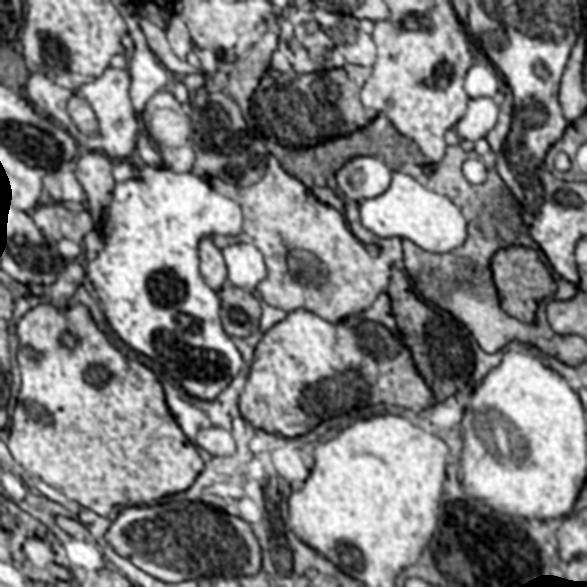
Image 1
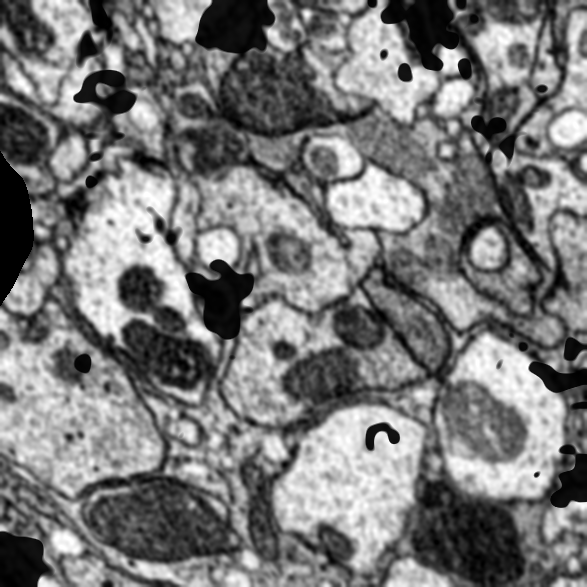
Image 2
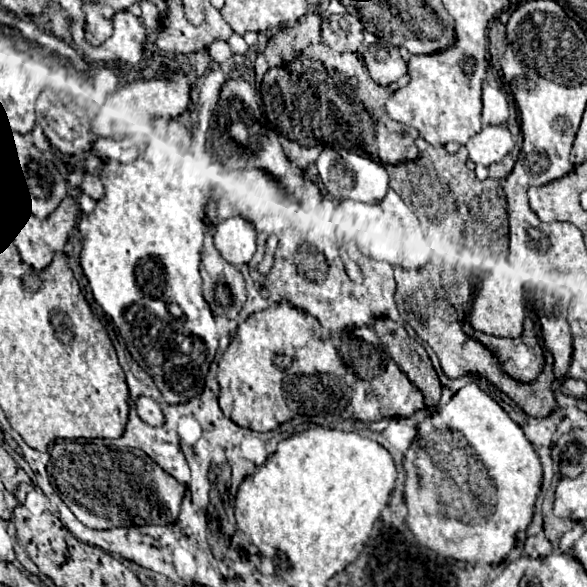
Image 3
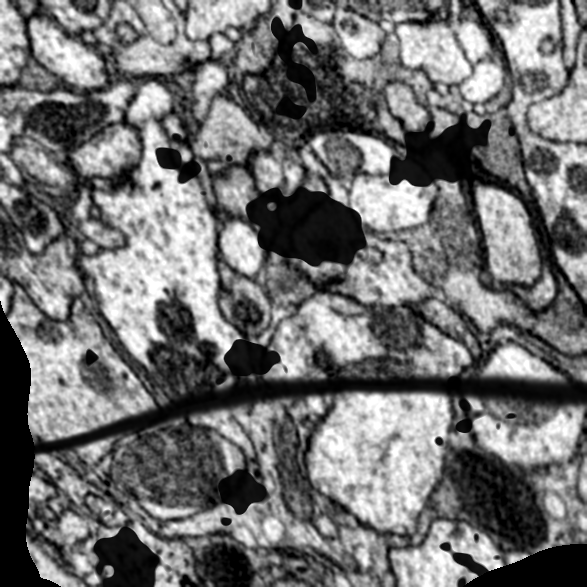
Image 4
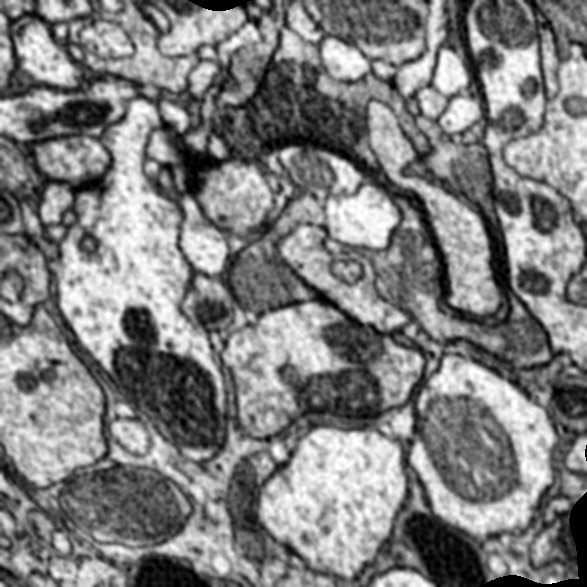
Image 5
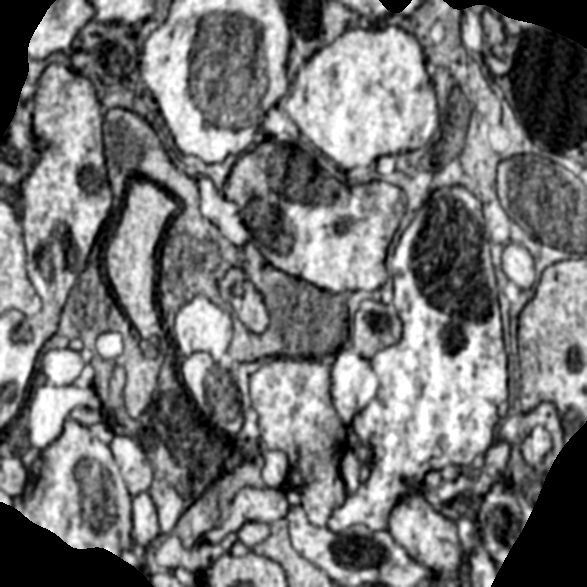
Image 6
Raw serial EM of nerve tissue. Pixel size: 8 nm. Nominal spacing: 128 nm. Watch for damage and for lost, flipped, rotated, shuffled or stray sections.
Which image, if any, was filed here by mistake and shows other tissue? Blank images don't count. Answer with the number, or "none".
none

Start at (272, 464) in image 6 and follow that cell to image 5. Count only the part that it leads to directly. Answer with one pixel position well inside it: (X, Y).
(217, 147)

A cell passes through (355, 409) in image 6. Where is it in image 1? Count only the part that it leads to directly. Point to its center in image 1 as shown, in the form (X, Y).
(246, 267)

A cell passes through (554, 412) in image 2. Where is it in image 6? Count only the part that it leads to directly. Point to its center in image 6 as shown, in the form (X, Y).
(216, 64)

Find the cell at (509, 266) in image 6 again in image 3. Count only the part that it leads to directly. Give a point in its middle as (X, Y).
(150, 411)

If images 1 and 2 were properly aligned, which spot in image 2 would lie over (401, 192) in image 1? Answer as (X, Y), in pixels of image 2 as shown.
(379, 173)

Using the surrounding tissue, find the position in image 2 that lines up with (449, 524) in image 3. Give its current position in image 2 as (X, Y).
(484, 474)

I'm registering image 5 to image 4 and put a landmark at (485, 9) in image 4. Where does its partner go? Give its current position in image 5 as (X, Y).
(472, 43)

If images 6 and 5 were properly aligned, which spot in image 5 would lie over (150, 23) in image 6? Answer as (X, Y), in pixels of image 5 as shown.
(556, 452)

